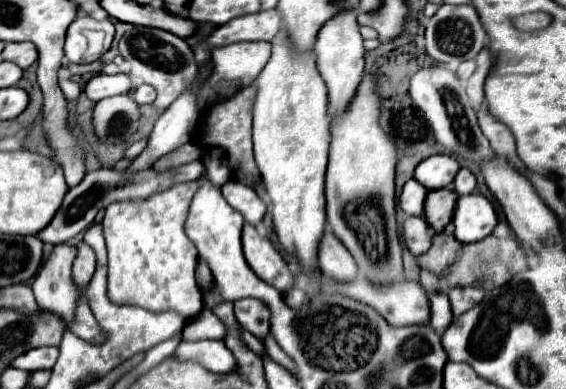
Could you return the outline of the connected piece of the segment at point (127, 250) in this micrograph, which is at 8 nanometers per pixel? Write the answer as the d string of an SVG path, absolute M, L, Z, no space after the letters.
M183 182L147 200L117 202L107 208L103 218L109 252L107 294L113 304L141 306L149 312L173 310L185 320L203 310L203 294L195 280L197 248L183 232L195 190L197 182Z

